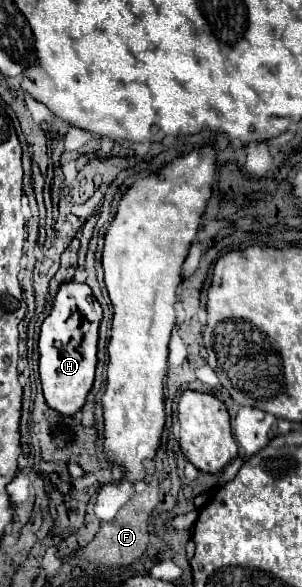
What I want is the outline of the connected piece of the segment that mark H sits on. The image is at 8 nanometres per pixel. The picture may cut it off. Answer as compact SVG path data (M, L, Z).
M70 280L60 286L54 308L46 316L40 332L40 378L44 388L44 398L50 408L60 414L76 414L92 388L96 370L96 344L98 326L102 320L102 308L94 298L88 284Z

